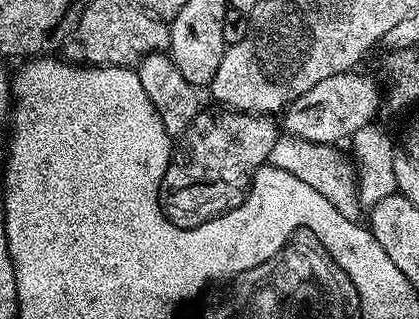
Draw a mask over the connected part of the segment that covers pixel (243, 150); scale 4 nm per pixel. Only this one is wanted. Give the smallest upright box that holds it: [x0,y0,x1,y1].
[166,110,280,187]

